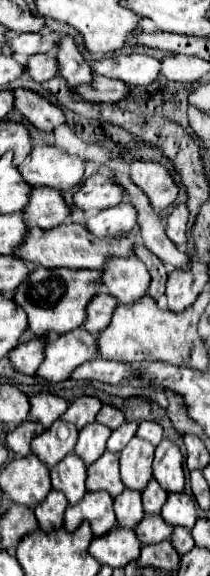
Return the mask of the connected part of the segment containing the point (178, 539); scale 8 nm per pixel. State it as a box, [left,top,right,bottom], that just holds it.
[171,527,193,553]

